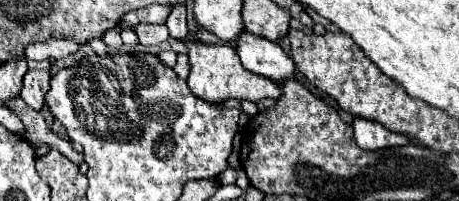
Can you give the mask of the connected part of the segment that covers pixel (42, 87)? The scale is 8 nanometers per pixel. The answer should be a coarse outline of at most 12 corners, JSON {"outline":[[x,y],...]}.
{"outline":[[32,69],[24,77],[20,97],[32,107],[44,107],[50,73]]}

